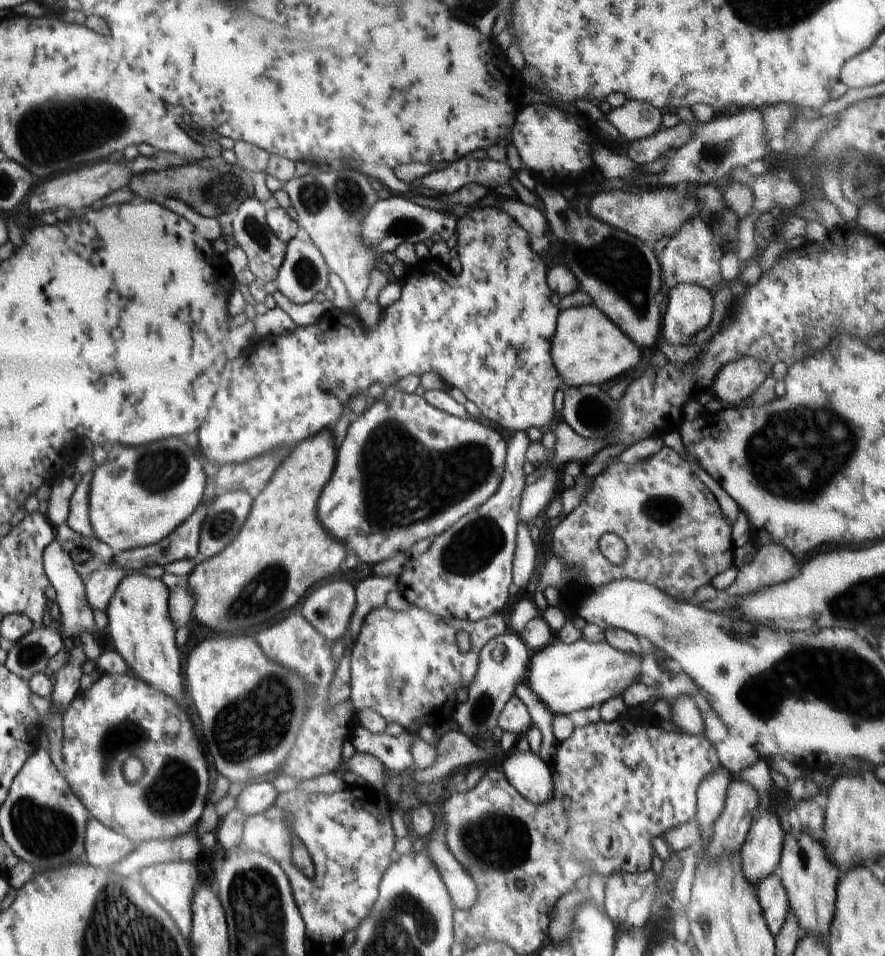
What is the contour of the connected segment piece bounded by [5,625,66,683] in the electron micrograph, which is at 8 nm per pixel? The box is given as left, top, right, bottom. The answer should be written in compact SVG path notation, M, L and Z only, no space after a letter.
M34 626L7 652L5 665L28 683L34 675L48 671L48 660L64 647L63 638L52 626Z

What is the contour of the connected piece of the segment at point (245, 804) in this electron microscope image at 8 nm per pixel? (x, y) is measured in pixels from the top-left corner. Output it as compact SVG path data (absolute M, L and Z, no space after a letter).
M270 782L248 783L240 794L232 801L233 807L240 809L246 816L265 813L272 808L279 792Z

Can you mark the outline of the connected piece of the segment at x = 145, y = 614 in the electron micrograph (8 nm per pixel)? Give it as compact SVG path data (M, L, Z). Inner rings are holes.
M141 571L124 575L105 612L115 650L124 658L129 672L173 699L180 695L184 678L180 678L180 658L174 642L176 627L168 616L168 588L162 580Z

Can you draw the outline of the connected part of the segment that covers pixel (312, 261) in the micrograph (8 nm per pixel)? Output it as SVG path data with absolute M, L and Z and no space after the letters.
M292 239L276 277L276 286L290 302L306 304L328 286L328 268L313 242Z

